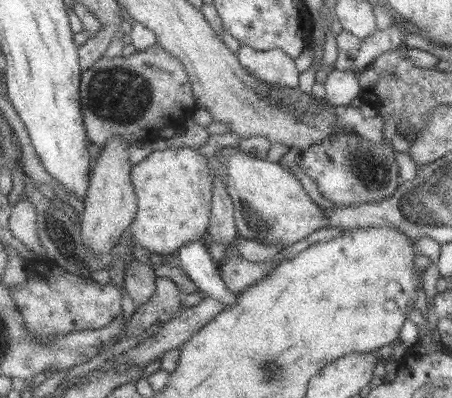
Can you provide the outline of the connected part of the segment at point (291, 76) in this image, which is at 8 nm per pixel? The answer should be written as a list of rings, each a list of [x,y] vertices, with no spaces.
[[[240,44],[237,56],[241,66],[258,80],[280,88],[298,87],[296,63],[284,51],[256,51],[250,46]]]

